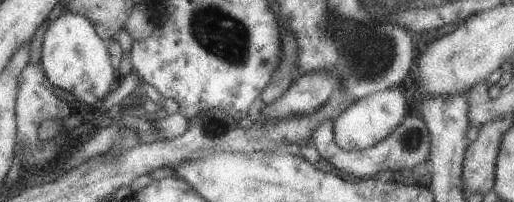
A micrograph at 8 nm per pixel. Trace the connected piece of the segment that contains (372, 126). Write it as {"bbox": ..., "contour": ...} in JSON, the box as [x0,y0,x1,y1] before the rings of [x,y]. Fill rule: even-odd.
{"bbox":[331,88,409,151],"contour":[[[396,88],[372,93],[365,98],[357,99],[336,119],[331,121],[332,141],[343,151],[364,150],[384,139],[393,131],[407,114],[409,99],[407,93]]]}

